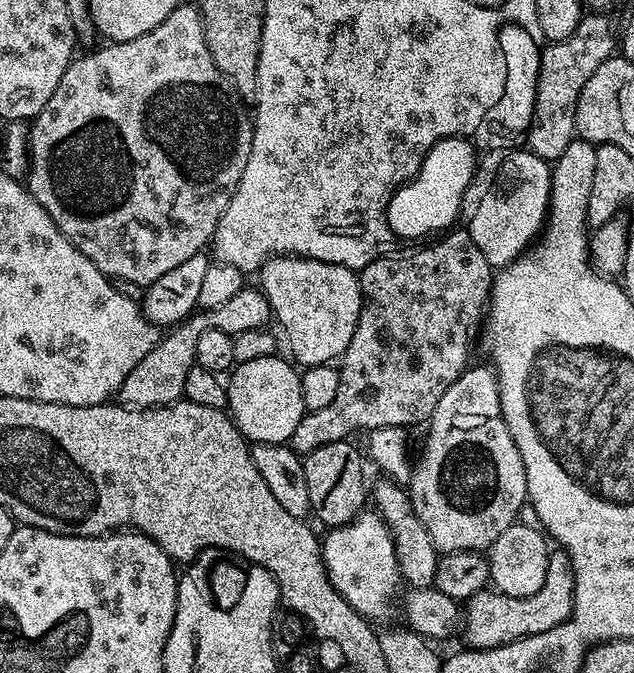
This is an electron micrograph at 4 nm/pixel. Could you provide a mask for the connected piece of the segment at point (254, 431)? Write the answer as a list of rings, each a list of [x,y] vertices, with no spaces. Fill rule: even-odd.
[[[281,356],[237,363],[226,380],[226,411],[237,430],[252,444],[288,444],[306,411],[301,373],[291,359],[283,360]]]

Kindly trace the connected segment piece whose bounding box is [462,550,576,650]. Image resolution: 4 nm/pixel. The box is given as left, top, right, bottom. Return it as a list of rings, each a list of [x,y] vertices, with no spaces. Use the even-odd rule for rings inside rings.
[[[556,550],[548,557],[546,582],[538,594],[526,598],[510,598],[495,590],[485,590],[474,594],[466,601],[462,612],[462,637],[469,649],[497,648],[515,640],[525,640],[528,636],[554,630],[562,622],[572,617],[574,606],[574,574],[567,551]]]

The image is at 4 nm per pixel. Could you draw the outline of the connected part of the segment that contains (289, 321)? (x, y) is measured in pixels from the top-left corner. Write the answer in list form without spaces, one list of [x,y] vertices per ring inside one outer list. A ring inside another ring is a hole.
[[[272,256],[261,266],[258,279],[258,287],[272,308],[275,323],[280,323],[284,331],[284,340],[292,351],[291,359],[297,365],[309,368],[339,361],[346,346],[350,346],[350,338],[354,338],[354,330],[364,305],[359,275],[345,264],[327,264],[305,256]]]

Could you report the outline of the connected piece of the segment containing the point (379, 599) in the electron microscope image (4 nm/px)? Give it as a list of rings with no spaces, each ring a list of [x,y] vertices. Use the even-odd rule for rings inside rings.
[[[365,510],[350,523],[327,529],[322,536],[322,551],[326,574],[334,590],[338,590],[358,614],[369,622],[391,618],[392,603],[395,600],[397,603],[402,581],[394,538],[379,512]]]

